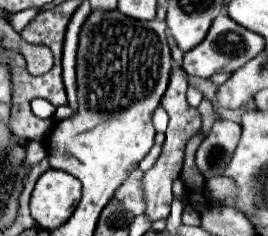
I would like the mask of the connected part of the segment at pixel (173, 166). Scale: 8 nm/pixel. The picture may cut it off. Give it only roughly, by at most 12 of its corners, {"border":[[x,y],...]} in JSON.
{"border":[[172,66],[160,106],[170,124],[144,174],[146,214],[168,218],[186,142],[202,116],[186,102],[186,72]]}

